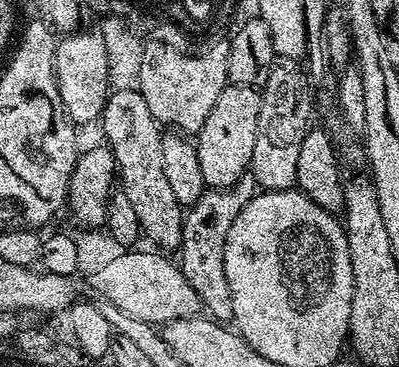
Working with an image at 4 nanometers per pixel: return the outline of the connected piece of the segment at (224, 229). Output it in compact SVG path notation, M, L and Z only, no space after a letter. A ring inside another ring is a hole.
M248 173L229 188L204 191L192 207L186 208L183 217L181 245L177 252L179 272L193 285L200 308L216 323L227 325L233 320L233 293L229 293L229 277L225 277L225 237L229 237L229 229L233 229L237 213L249 205L256 193L255 179Z

